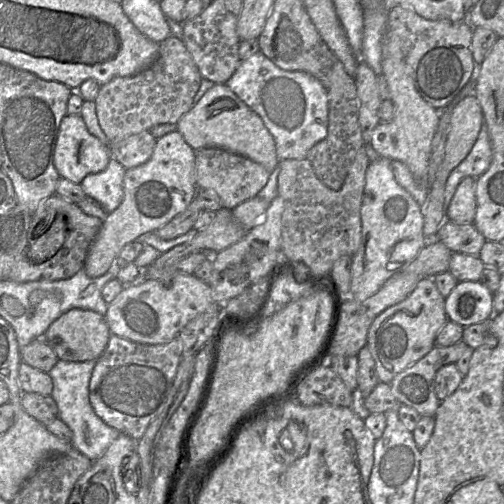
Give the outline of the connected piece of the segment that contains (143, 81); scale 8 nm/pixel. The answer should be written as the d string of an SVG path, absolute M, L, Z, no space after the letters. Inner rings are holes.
M168 37L160 43L157 60L147 69L128 77L116 77L101 85L96 99L99 125L108 143L119 142L129 136L150 131L160 124L177 124L194 106L194 97L202 76L184 41Z

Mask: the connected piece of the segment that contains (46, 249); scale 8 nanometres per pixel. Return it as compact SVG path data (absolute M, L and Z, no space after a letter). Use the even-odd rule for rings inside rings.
M56 213L49 230L29 245L29 260L35 264L47 261L60 250L66 237L66 217L62 213Z

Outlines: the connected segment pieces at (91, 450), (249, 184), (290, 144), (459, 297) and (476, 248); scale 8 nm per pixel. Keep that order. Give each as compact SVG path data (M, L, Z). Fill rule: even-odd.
M58 360L48 372L53 382L52 398L58 407L60 418L72 431L72 447L89 460L95 461L102 456L111 443L122 433L108 426L94 412L89 401L89 382L96 361L69 362Z
M218 147L195 150L196 186L212 189L221 198L223 208L234 209L241 203L257 196L269 180L270 172L251 159Z
M258 51L244 60L225 84L263 120L275 140L278 164L287 159L307 159L310 149L328 134L328 95L320 81L309 73L282 70Z
M459 281L445 300L449 320L463 327L491 318L494 294L481 281Z
M446 219L440 226L436 238L453 253L479 255L487 239L473 223L456 223Z

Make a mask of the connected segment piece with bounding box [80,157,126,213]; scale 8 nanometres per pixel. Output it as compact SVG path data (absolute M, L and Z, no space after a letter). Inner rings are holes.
M111 157L103 171L85 176L80 186L86 196L98 201L106 212L111 213L123 200L125 172L122 164Z

